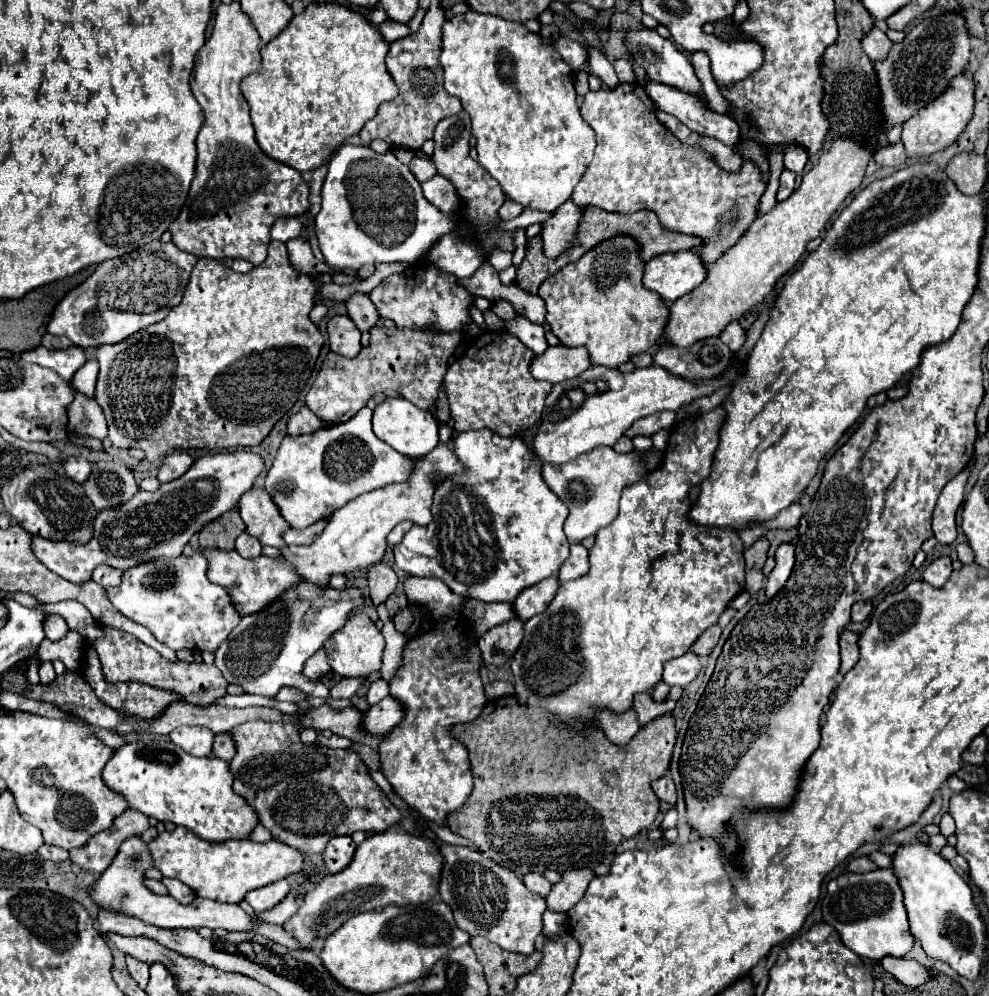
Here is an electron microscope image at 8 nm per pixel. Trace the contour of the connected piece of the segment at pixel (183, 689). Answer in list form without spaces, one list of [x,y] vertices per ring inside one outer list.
[[[103,627],[105,635],[101,639],[91,641],[89,645],[95,649],[101,667],[103,667],[103,675],[107,683],[123,683],[123,681],[137,681],[137,683],[145,683],[163,691],[175,691],[183,697],[183,701],[187,703],[195,703],[201,707],[213,705],[219,697],[225,697],[225,689],[227,689],[227,681],[223,679],[223,675],[219,673],[219,669],[215,665],[205,665],[205,663],[185,663],[185,661],[169,661],[163,659],[157,651],[153,651],[151,647],[147,647],[145,643],[141,643],[139,639],[135,639],[129,633],[119,633],[119,631],[111,631],[107,627]]]

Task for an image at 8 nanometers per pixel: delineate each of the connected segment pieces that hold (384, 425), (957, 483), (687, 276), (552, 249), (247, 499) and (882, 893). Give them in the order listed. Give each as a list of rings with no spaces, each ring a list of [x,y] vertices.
[[[389,397],[381,405],[375,407],[373,411],[373,431],[381,441],[391,445],[395,451],[419,459],[431,453],[437,443],[439,443],[439,433],[437,433],[437,419],[433,413],[427,413],[415,405],[411,405],[403,397]]]
[[[969,465],[953,481],[949,481],[947,489],[943,489],[941,495],[939,495],[939,501],[937,501],[935,511],[933,511],[933,533],[935,533],[935,539],[939,543],[949,545],[949,543],[953,543],[957,539],[955,517],[957,517],[957,509],[959,509],[959,505],[963,501],[965,483],[967,483],[971,467],[973,465]]]
[[[677,251],[657,255],[645,263],[643,285],[659,293],[665,301],[675,301],[693,291],[707,277],[695,251]]]
[[[567,201],[567,205],[559,207],[551,219],[541,223],[543,247],[545,253],[549,253],[549,257],[557,257],[559,253],[563,253],[567,243],[573,243],[581,211],[583,209],[575,209],[573,201]]]
[[[261,487],[249,489],[241,499],[239,499],[239,511],[241,519],[247,525],[247,533],[257,537],[261,545],[271,545],[271,547],[285,547],[281,533],[289,529],[287,521],[283,521],[279,509],[271,501],[269,493]]]
[[[877,869],[865,875],[841,875],[827,885],[827,895],[821,903],[823,921],[831,925],[841,941],[859,957],[879,961],[887,955],[903,957],[913,947],[903,893],[891,869]]]

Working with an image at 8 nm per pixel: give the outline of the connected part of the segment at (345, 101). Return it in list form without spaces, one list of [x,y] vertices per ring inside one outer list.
[[[311,3],[311,5],[307,5],[303,13],[295,15],[289,21],[287,29],[283,29],[273,41],[269,41],[267,45],[261,47],[261,63],[263,63],[261,65],[261,73],[249,75],[247,79],[243,79],[243,85],[241,85],[241,91],[243,91],[243,95],[245,95],[245,99],[247,99],[249,107],[251,107],[251,119],[253,119],[253,127],[255,127],[255,137],[259,139],[261,149],[269,157],[273,157],[277,161],[283,161],[285,165],[291,165],[293,169],[297,169],[301,173],[321,167],[349,137],[357,135],[363,129],[367,119],[373,119],[377,115],[377,109],[379,109],[381,103],[391,101],[391,99],[397,97],[399,89],[397,89],[397,85],[395,85],[395,81],[389,75],[387,65],[385,65],[387,53],[389,53],[389,43],[383,39],[381,31],[359,9],[349,9],[349,7],[341,5],[341,3]]]

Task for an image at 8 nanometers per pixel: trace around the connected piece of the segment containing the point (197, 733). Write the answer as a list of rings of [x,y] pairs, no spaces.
[[[183,727],[175,729],[171,735],[171,741],[179,745],[183,751],[195,757],[207,757],[211,755],[211,745],[213,745],[213,733],[203,727]]]

